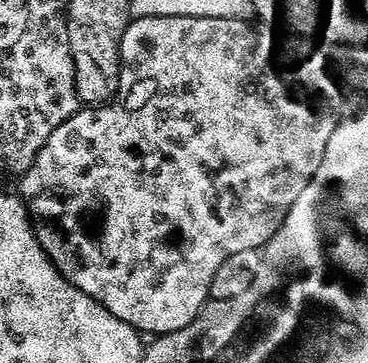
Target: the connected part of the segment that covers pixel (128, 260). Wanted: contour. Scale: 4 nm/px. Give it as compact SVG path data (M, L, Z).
M208 16L135 17L128 24L128 28L120 40L120 64L122 67L118 73L118 93L115 94L109 102L93 108L80 108L72 117L68 120L64 120L64 124L57 126L52 132L52 136L48 136L46 143L38 149L38 155L34 157L34 163L27 168L25 174L21 175L20 182L22 182L22 190L20 189L20 197L22 201L26 203L26 212L30 216L31 223L34 227L34 234L38 237L38 242L41 244L42 250L46 253L47 258L50 259L51 264L53 264L76 289L87 294L92 300L96 300L104 308L108 308L108 312L112 312L112 316L124 320L129 326L134 327L135 330L141 332L143 335L150 334L149 336L157 336L159 334L171 334L180 328L184 328L188 324L192 324L194 317L200 313L202 306L210 298L212 276L216 276L216 268L220 268L220 264L224 264L224 260L228 260L228 256L233 256L236 252L261 250L268 240L272 240L272 236L279 230L282 226L282 221L288 216L292 204L296 204L296 196L300 196L300 192L304 192L308 180L312 180L316 168L320 168L320 160L324 156L324 148L328 148L328 136L332 136L332 132L338 127L340 121L338 109L342 106L342 94L338 91L339 83L332 73L332 66L328 61L327 55L323 53L323 51L321 54L320 51L313 50L313 48L306 43L309 41L298 40L302 42L281 42L281 40L270 31L273 29L263 28L261 25L258 26L253 26L252 23L245 22L242 16L235 16L233 18L209 18Z

